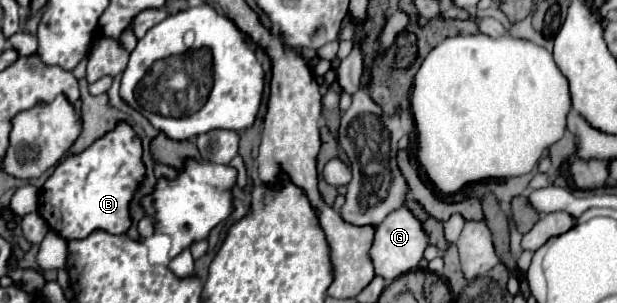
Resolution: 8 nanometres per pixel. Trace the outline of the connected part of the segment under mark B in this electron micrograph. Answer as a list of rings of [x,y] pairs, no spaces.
[[[117,121],[111,131],[99,137],[81,155],[61,161],[39,193],[37,213],[59,237],[73,241],[85,239],[95,229],[127,233],[131,227],[129,203],[145,181],[143,145],[127,121]]]

